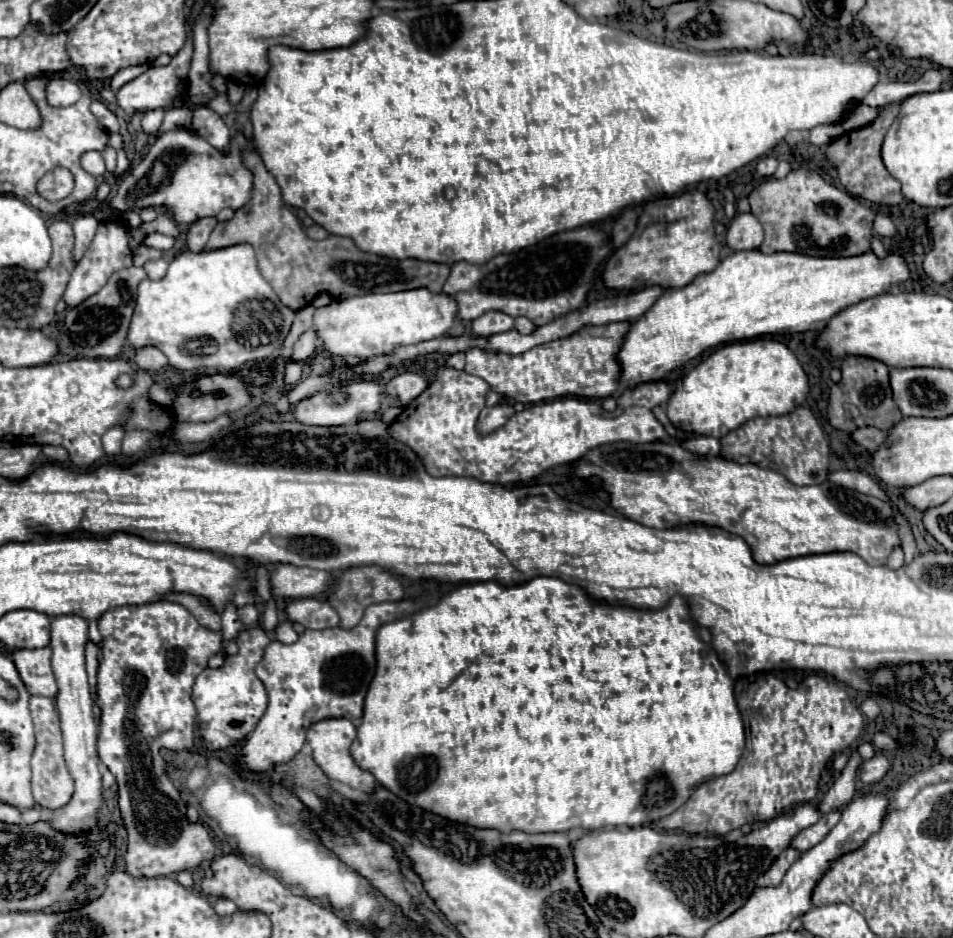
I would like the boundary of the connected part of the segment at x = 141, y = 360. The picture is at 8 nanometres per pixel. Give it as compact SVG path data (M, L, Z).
M146 346L146 348L138 348L136 350L134 362L136 362L136 366L140 370L146 370L146 372L154 374L154 372L160 372L166 366L166 356L158 348Z

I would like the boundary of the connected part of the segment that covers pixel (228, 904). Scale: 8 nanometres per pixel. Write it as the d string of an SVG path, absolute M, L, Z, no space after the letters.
M218 898L216 904L214 904L214 910L220 914L220 916L230 916L238 906L232 902L232 900L226 900L226 898Z

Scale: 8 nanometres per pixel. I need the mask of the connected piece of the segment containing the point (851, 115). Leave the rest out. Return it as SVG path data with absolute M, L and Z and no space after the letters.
M858 104L856 108L852 108L852 110L842 118L840 124L842 124L842 128L844 128L846 132L850 132L850 130L858 130L858 128L870 124L876 116L878 116L878 110L876 110L876 108L870 108L870 106L866 106L866 104Z

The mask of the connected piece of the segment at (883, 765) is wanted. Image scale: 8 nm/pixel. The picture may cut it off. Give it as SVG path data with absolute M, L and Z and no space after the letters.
M876 754L874 758L864 760L864 762L860 764L860 780L862 780L864 784L880 782L882 776L888 772L888 768L890 768L888 758L882 756L882 754Z

